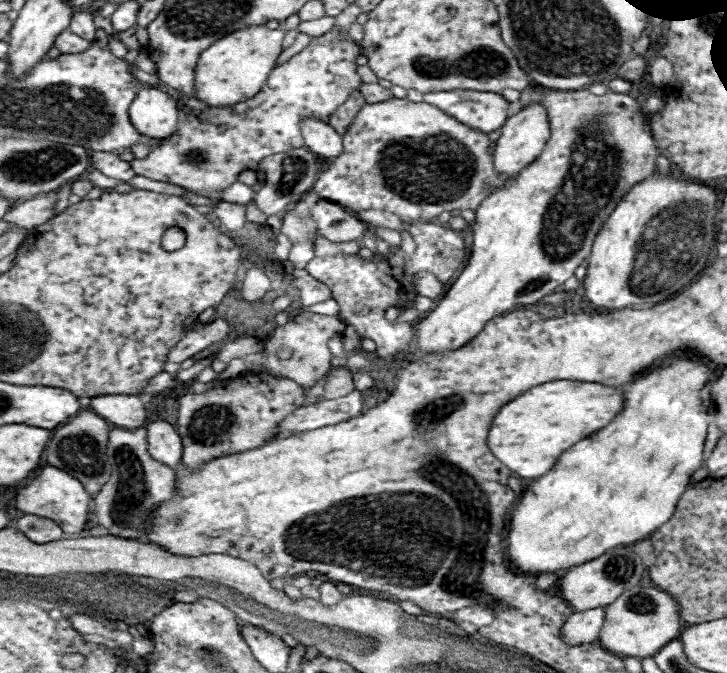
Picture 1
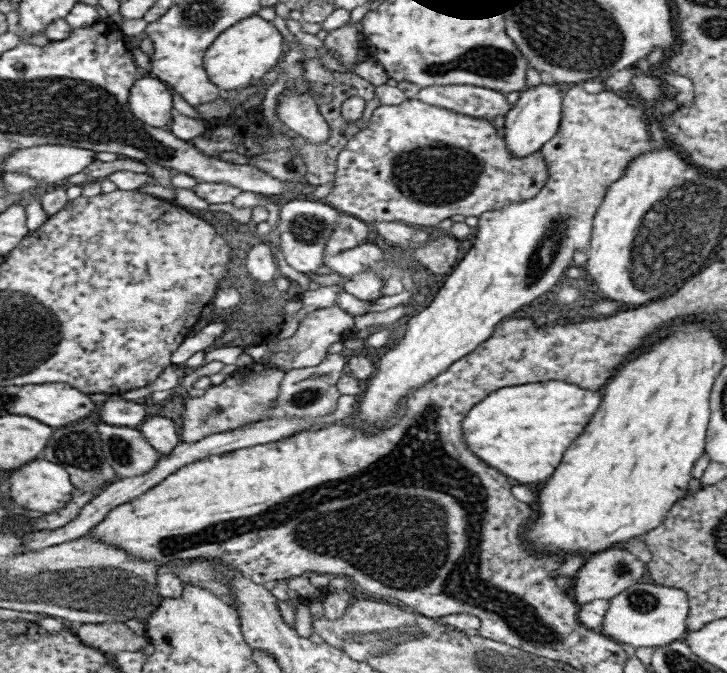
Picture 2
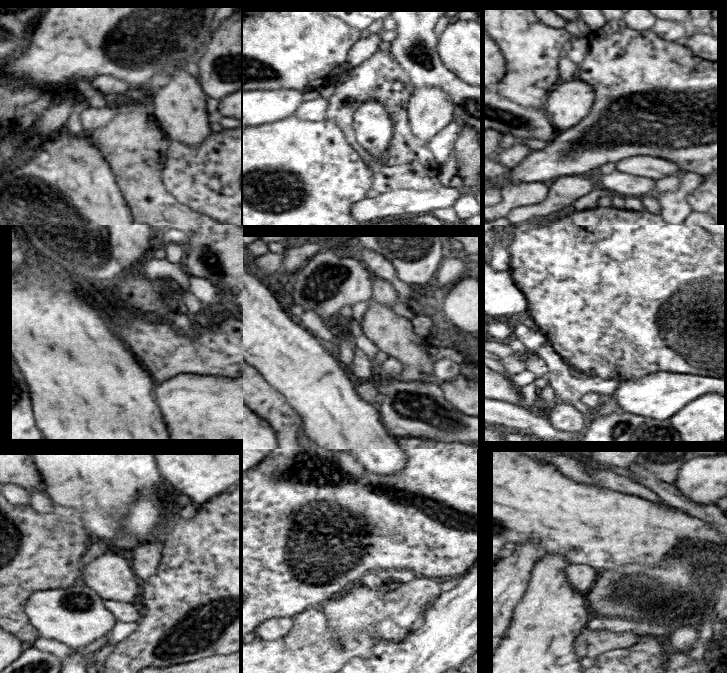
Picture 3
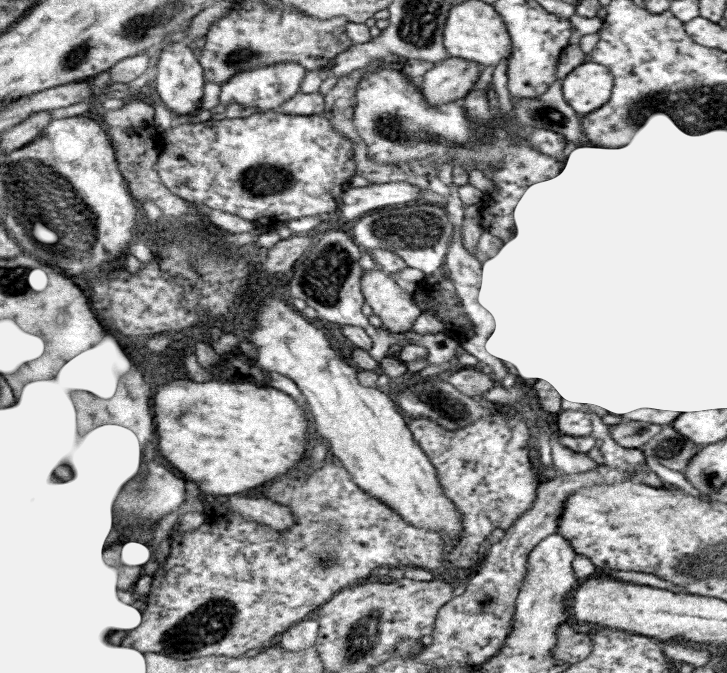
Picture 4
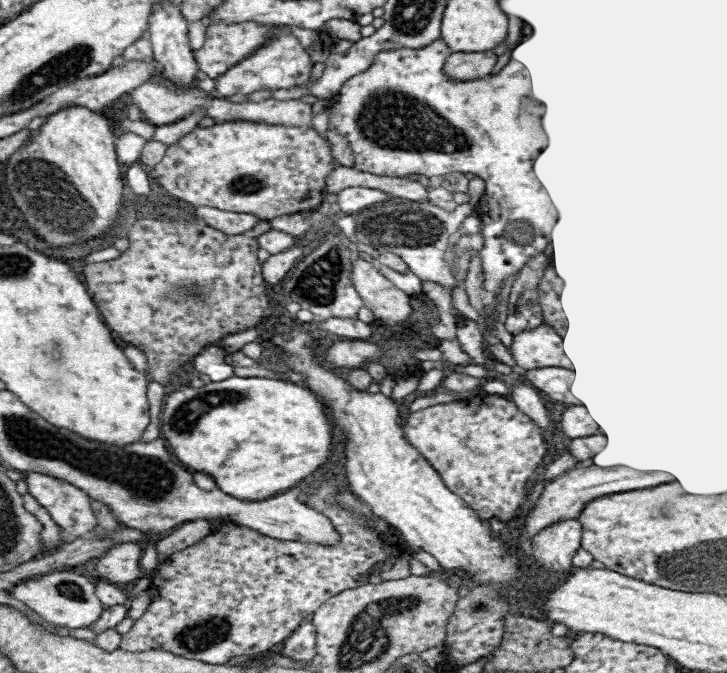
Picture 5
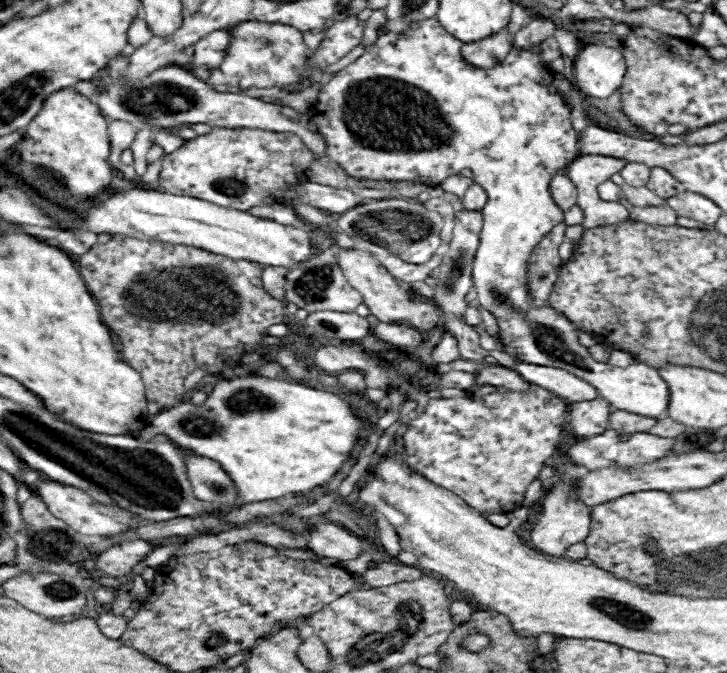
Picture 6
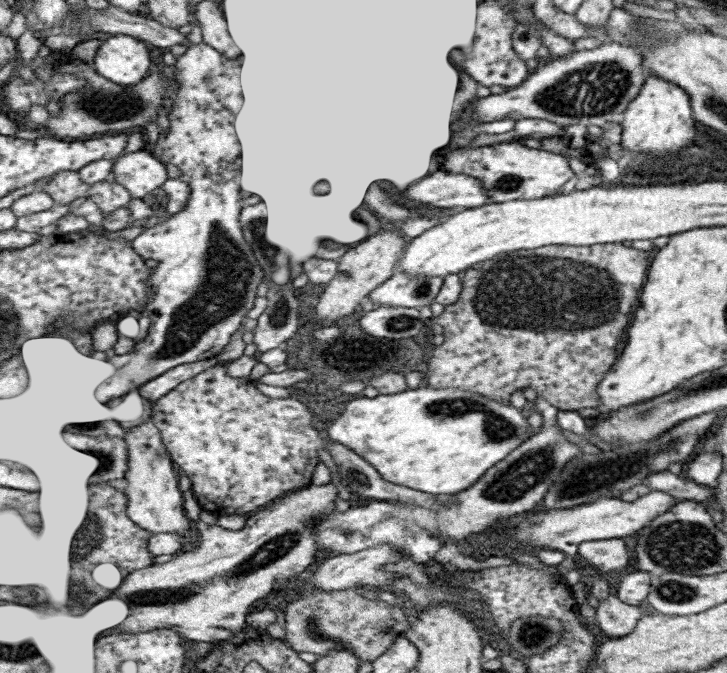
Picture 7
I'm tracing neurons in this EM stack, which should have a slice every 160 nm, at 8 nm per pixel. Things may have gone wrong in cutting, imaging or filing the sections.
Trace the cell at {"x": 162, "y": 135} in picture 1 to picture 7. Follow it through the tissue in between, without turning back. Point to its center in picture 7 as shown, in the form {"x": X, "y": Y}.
{"x": 124, "y": 60}

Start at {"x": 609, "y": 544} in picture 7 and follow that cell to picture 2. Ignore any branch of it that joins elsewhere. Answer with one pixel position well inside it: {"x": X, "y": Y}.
{"x": 602, "y": 578}

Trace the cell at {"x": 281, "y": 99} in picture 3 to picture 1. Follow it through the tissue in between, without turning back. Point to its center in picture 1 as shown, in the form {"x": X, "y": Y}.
{"x": 487, "y": 112}

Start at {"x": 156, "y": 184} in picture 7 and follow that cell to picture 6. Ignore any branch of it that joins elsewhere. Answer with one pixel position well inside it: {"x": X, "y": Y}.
{"x": 587, "y": 171}

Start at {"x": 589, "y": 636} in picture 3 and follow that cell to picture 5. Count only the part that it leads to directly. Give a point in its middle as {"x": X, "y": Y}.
{"x": 527, "y": 646}

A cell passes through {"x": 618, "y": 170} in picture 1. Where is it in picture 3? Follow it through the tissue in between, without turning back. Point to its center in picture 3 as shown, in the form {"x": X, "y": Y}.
{"x": 290, "y": 359}

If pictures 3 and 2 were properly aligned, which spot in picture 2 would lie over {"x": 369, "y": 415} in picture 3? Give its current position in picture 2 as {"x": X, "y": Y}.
{"x": 350, "y": 403}

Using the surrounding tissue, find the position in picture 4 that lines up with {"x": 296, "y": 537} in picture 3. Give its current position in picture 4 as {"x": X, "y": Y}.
{"x": 304, "y": 538}

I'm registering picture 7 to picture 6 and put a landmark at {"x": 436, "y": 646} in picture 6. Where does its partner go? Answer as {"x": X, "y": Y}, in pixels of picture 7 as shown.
{"x": 290, "y": 646}

